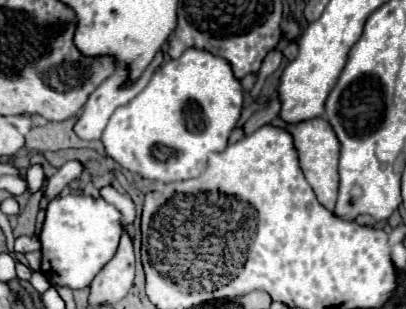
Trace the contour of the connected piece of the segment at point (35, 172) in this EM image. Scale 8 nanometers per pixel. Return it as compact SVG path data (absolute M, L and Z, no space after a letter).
M32 164L26 172L26 180L28 180L28 188L30 188L30 194L42 190L42 182L44 182L44 170L42 170L42 164Z

